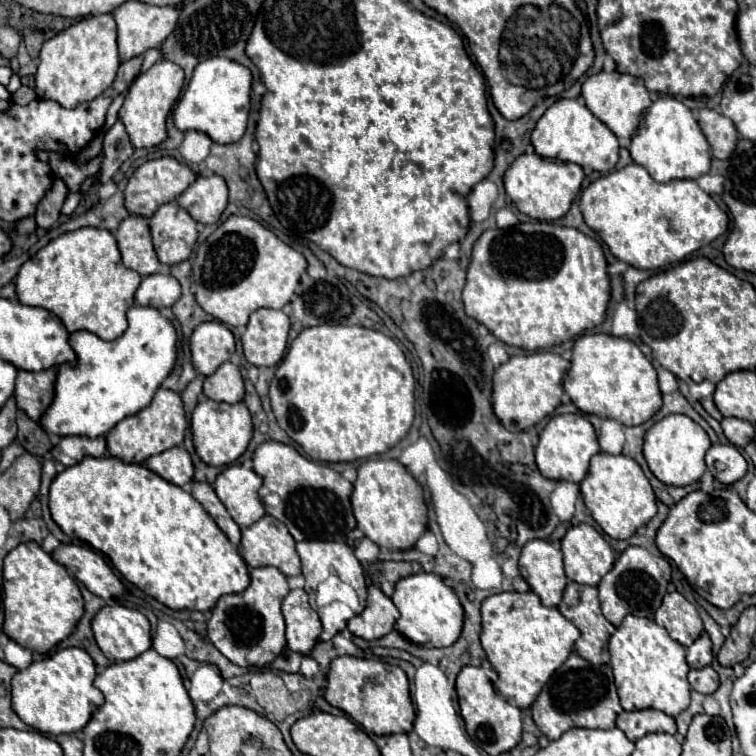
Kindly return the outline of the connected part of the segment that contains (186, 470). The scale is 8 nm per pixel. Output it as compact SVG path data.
M175 446L157 456L151 456L149 460L145 460L145 466L149 470L153 470L155 474L159 474L161 478L165 478L167 482L177 484L177 486L191 482L193 474L195 474L193 460L191 460L189 452L181 446Z

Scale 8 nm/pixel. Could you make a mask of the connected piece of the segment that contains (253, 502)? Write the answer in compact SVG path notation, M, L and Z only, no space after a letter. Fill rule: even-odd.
M231 464L217 476L213 490L225 504L231 518L241 528L247 528L265 516L265 506L259 498L261 486L263 478L253 470L247 470L241 464Z

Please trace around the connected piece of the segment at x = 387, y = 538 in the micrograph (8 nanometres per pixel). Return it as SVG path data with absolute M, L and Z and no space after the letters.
M365 460L357 470L351 494L357 528L387 550L409 550L427 530L427 504L421 484L397 460Z

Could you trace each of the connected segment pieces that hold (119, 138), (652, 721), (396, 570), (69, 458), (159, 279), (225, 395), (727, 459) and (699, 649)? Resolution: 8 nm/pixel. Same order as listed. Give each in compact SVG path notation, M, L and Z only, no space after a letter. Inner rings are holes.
M117 120L105 134L103 140L103 166L101 166L101 174L99 174L99 182L111 182L113 174L119 170L119 166L133 154L133 144L129 142L129 134L123 126L121 120Z
M635 710L635 712L621 712L617 718L617 728L625 732L625 736L635 742L649 732L667 732L677 734L675 718L667 716L661 710Z
M377 562L377 564L371 564L371 568L367 570L373 584L377 582L379 588L387 596L393 594L391 588L395 586L397 580L411 576L411 574L417 574L417 572L421 572L421 566L417 562Z
M63 436L61 442L51 450L51 456L65 464L65 466L75 466L79 464L85 456L105 456L107 454L107 442L105 436L99 438L87 438L87 436Z
M151 274L141 280L141 286L135 292L135 302L141 306L165 308L173 306L179 300L181 286L179 280L171 274Z
M231 362L219 366L215 374L205 378L203 394L215 402L241 402L245 396L245 382L241 378L239 368Z
M713 444L705 456L707 470L723 484L741 480L747 472L747 460L733 444Z
M703 632L689 648L687 648L687 664L691 668L705 668L713 662L713 652L711 652L711 640L709 634Z

